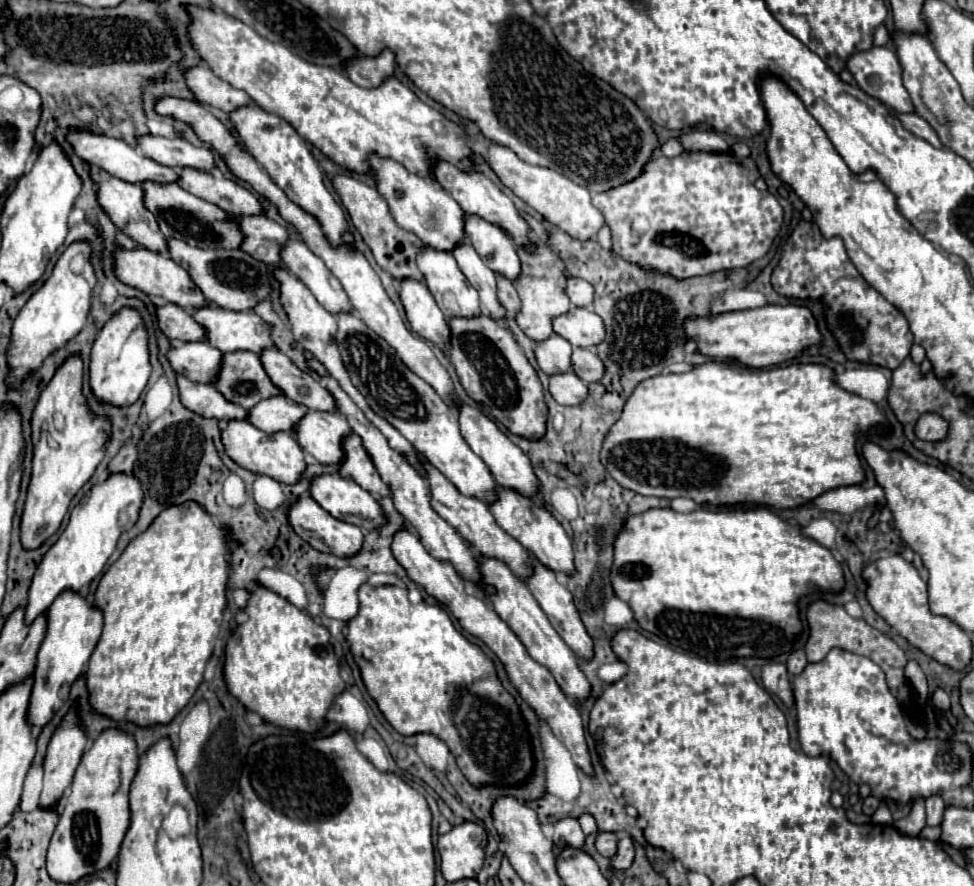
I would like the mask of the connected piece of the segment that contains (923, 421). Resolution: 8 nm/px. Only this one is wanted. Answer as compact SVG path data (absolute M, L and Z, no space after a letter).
M923 414L917 422L915 434L921 440L943 440L947 436L947 422L937 414Z

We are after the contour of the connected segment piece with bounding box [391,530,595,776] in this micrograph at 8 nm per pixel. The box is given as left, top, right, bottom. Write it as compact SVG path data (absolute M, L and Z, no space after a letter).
M403 530L403 532L397 532L395 538L393 538L393 556L397 558L397 562L407 570L409 578L413 582L417 582L419 586L423 586L427 590L427 594L431 594L433 598L437 598L441 604L445 604L453 614L455 618L459 620L459 624L473 636L481 638L493 652L495 656L503 662L507 674L509 674L509 680L513 682L513 686L519 690L521 698L527 700L533 710L537 712L537 716L541 720L545 720L549 724L549 728L553 730L553 734L567 746L567 750L571 752L571 758L573 762L577 764L577 768L581 768L587 776L593 776L595 770L593 770L593 764L591 764L591 756L589 756L589 750L587 750L587 740L585 740L585 730L583 730L583 724L581 724L581 716L579 716L579 710L577 706L573 706L573 702L569 702L569 698L561 692L561 688L557 686L555 678L551 676L551 672L541 666L539 662L535 662L529 654L527 654L527 648L523 646L523 642L517 638L517 634L507 626L505 620L501 620L497 616L497 612L493 610L493 606L479 598L479 596L471 596L465 592L465 582L459 578L459 574L453 570L453 566L449 566L449 562L437 562L419 542L419 538L409 532L409 530Z

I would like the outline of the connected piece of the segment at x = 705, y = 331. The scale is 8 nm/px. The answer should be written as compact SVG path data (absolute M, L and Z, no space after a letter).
M769 304L755 310L723 312L715 318L689 318L689 322L685 322L685 334L689 334L689 340L699 338L697 352L719 360L735 358L751 368L765 368L787 362L795 358L801 350L821 342L821 332L811 310L807 306L795 304Z

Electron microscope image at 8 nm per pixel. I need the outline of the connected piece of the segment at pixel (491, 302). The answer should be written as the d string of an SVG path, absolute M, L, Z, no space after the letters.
M467 240L463 244L459 244L451 254L455 256L461 272L467 276L467 280L471 282L471 286L479 292L481 304L487 310L487 314L495 322L503 322L505 308L501 306L501 302L497 298L497 286L495 286L497 278L495 278L493 270L489 270L483 264L483 260L477 256L477 252L473 250L473 246Z

